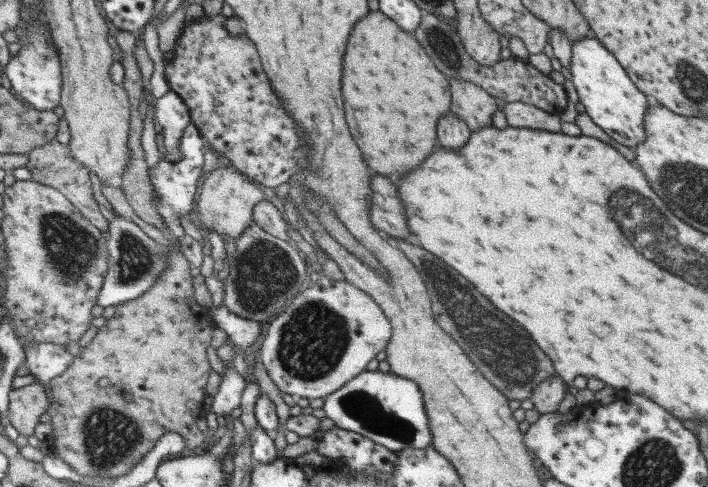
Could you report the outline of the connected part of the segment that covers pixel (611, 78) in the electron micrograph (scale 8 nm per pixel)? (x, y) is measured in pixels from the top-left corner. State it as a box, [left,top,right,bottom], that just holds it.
[569,38,647,148]

